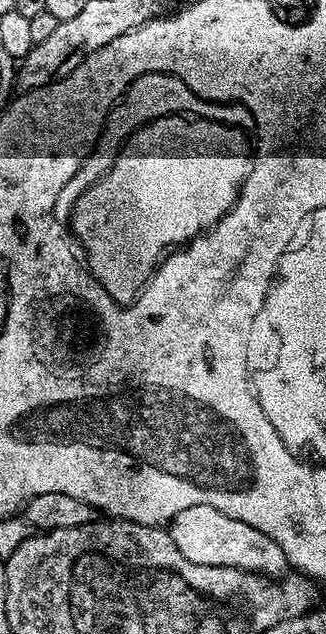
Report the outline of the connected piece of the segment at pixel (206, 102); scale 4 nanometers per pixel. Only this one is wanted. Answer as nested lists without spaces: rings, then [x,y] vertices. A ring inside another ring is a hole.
[[[153,71],[142,75],[130,83],[129,87],[122,92],[122,98],[110,108],[106,122],[102,125],[102,133],[98,137],[98,142],[94,144],[90,154],[83,159],[81,165],[76,169],[76,173],[72,173],[72,177],[68,177],[67,187],[60,189],[60,197],[56,197],[54,216],[60,221],[69,220],[78,197],[84,193],[84,189],[88,189],[93,183],[100,181],[100,177],[104,177],[104,173],[108,173],[108,169],[112,169],[118,152],[123,150],[126,140],[138,128],[165,115],[197,117],[199,120],[220,123],[227,127],[239,127],[241,131],[247,133],[255,130],[252,113],[240,102],[223,103],[210,97],[197,95],[195,91],[188,89],[188,85],[184,85],[184,81],[180,81],[180,77],[163,71]]]

